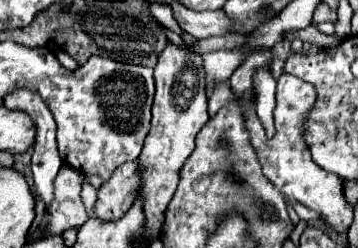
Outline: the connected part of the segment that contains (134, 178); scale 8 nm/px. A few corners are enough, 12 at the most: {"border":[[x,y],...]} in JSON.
{"border":[[137,161],[123,163],[101,185],[95,215],[121,217],[141,189]]}

